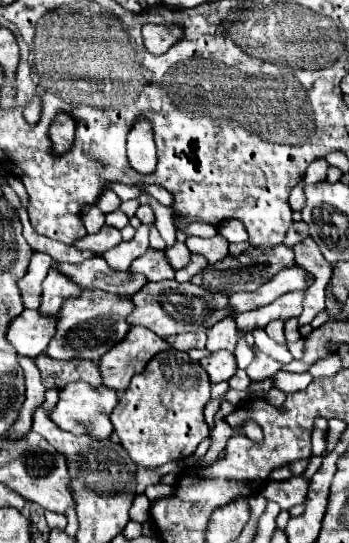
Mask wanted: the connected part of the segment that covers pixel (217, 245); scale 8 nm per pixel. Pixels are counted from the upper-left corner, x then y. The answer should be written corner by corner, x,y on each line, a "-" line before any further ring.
220,234
214,238
188,238
186,246
190,248
192,254
200,254
208,260
210,266
222,261
228,255
229,242

